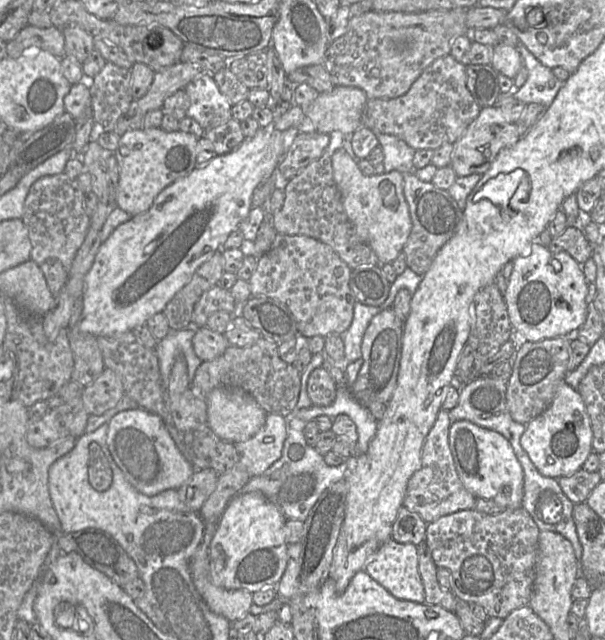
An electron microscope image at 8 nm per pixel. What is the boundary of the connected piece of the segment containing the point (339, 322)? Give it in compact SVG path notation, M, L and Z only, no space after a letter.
M278 235L271 249L258 258L257 267L248 282L250 285L250 290L252 295L251 297L266 296L266 297L277 299L282 303L284 303L289 308L289 310L291 311L291 313L295 318L298 334L302 334L304 337L309 339L313 336L327 337L333 334L341 335L351 325L353 320L354 304L356 301L349 287L350 274L351 274L351 268L344 261L340 259L340 257L329 245L306 235Z

